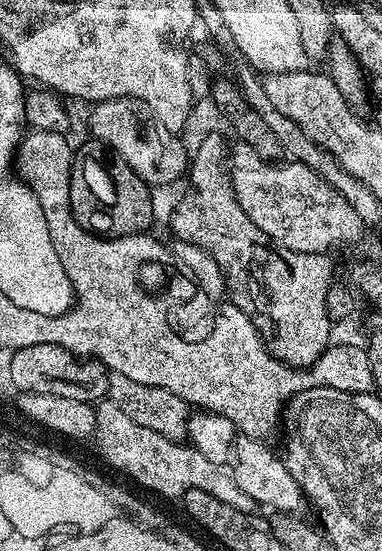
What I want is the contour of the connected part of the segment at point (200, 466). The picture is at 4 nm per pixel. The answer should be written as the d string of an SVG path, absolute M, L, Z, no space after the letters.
M109 399L98 402L95 410L93 441L94 444L99 444L100 455L119 472L119 475L142 486L144 490L152 489L153 492L160 493L163 497L175 497L175 499L182 498L183 493L190 489L209 491L209 495L221 499L221 503L229 503L246 513L250 513L256 508L255 501L249 499L249 495L245 495L245 491L241 491L241 487L237 487L237 483L233 483L233 479L223 466L209 463L209 459L205 459L205 455L201 455L201 451L197 451L190 443L170 441L165 439L165 435L157 435L157 431L149 431L149 427L141 427L141 423L133 423L133 419L129 419L129 415L125 415L125 411L121 411L121 407L117 407Z

